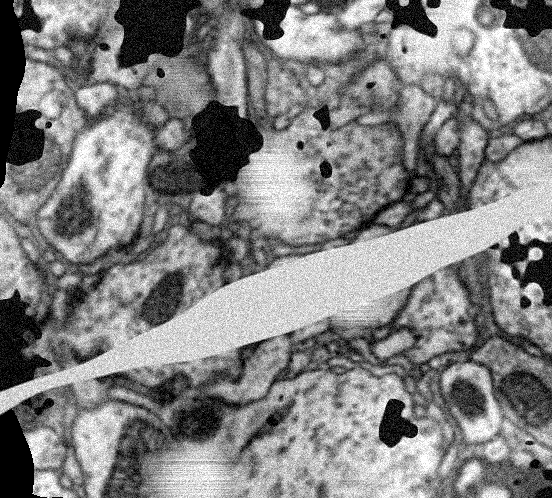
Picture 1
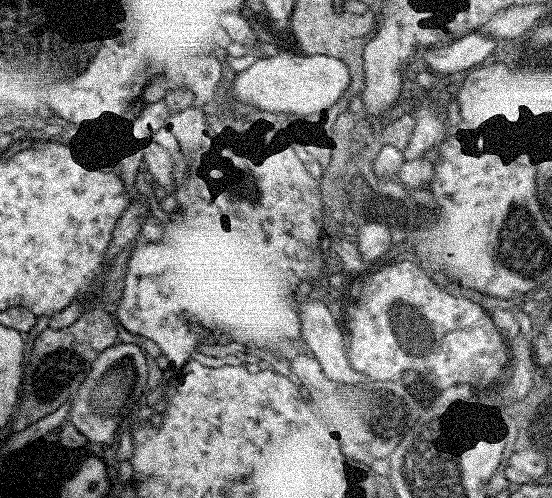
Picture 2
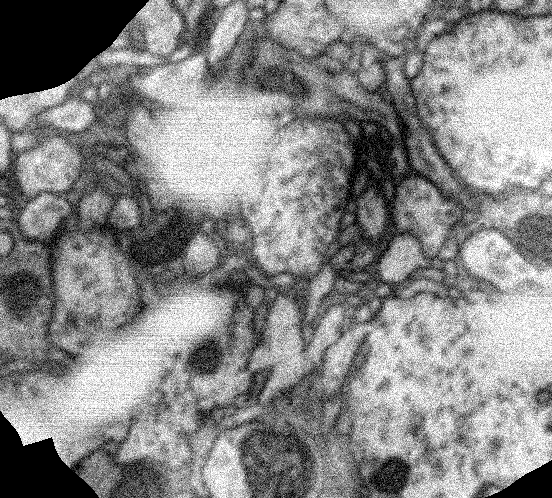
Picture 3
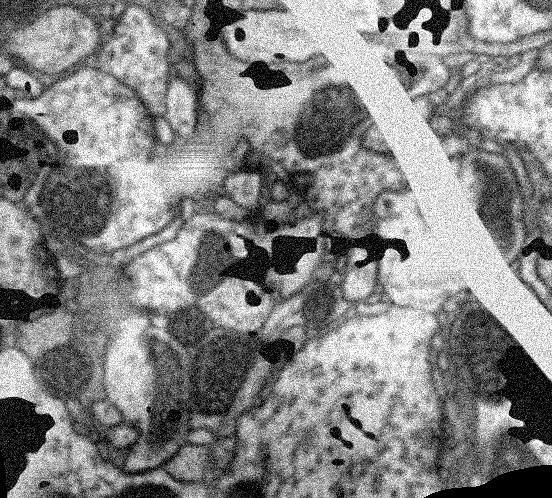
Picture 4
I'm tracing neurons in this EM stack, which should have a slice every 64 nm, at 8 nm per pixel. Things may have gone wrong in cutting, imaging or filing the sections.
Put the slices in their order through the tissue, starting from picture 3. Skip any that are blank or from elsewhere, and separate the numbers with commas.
3, 1, 2, 4

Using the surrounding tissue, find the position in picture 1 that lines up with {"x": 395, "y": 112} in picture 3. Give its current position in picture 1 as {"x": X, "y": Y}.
{"x": 452, "y": 180}

